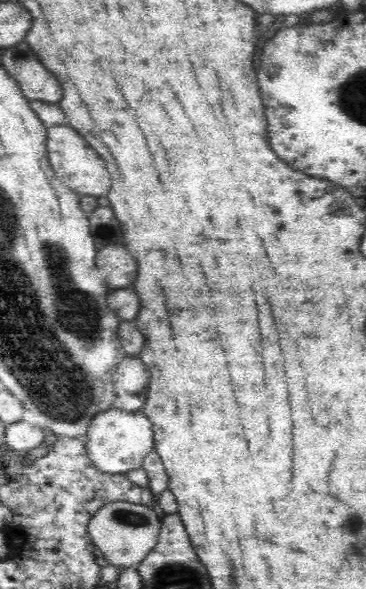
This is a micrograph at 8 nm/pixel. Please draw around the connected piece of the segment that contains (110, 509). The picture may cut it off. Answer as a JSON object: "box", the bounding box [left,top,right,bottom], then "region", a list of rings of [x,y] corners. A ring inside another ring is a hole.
{"box":[88,503,161,567],"region":[[[130,503],[105,504],[92,517],[88,534],[110,564],[119,567],[136,566],[159,542],[161,513],[152,506]]]}

